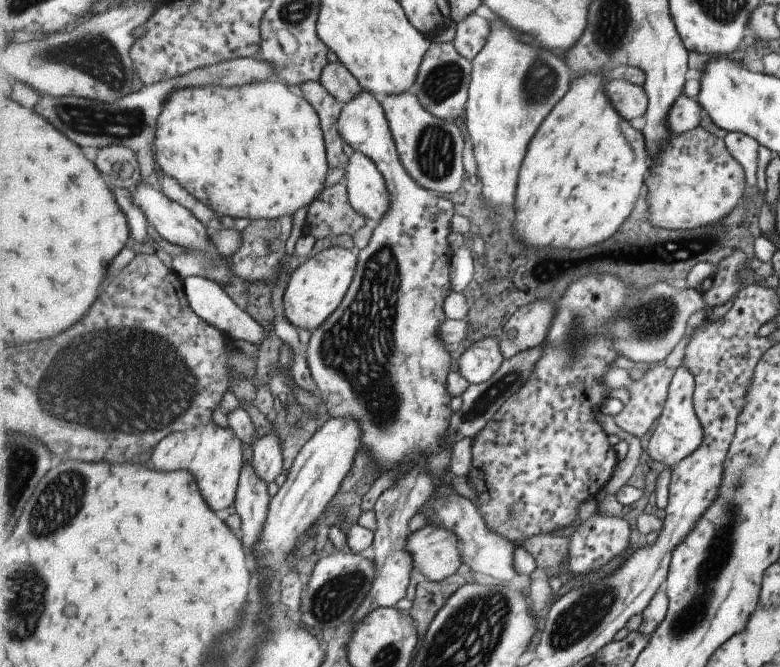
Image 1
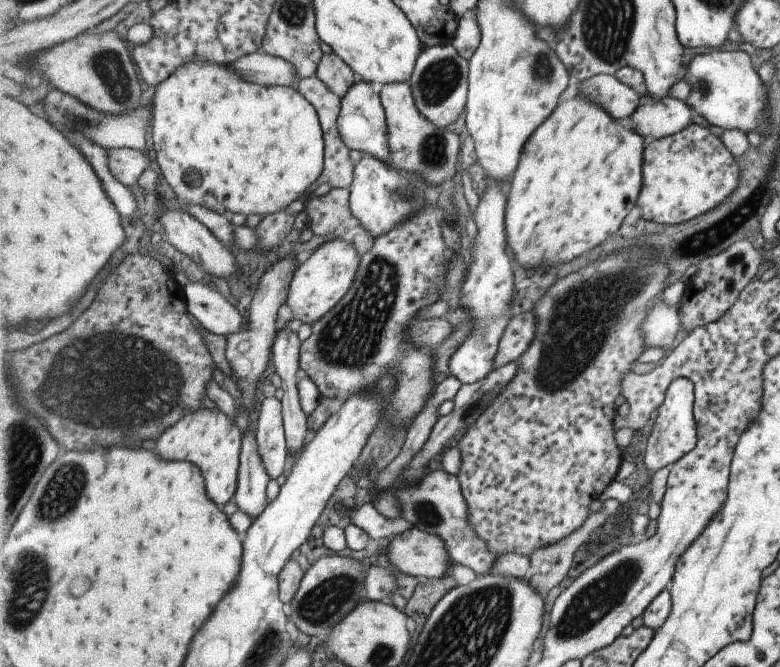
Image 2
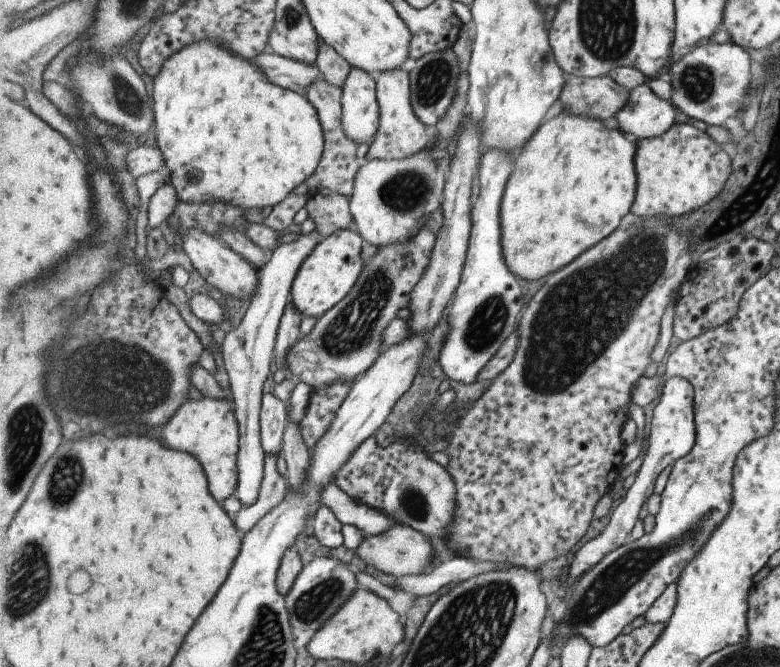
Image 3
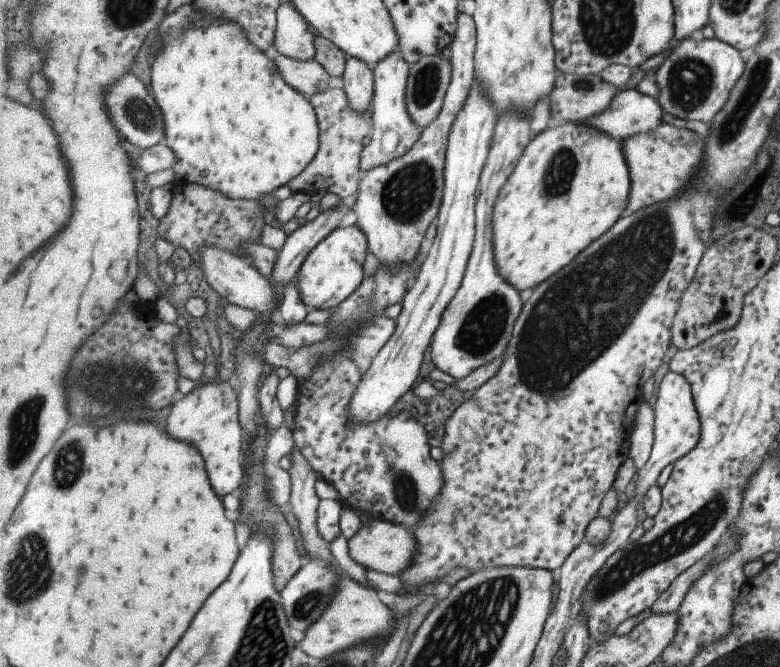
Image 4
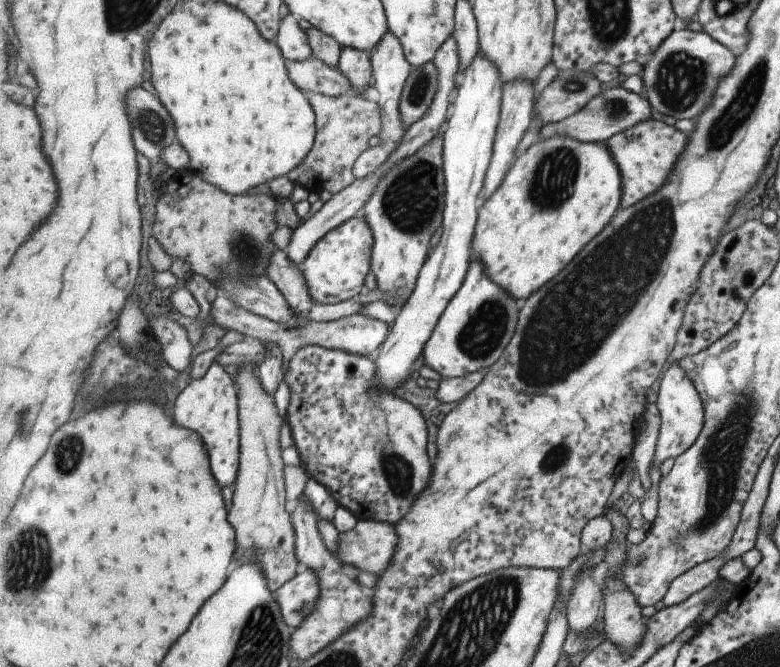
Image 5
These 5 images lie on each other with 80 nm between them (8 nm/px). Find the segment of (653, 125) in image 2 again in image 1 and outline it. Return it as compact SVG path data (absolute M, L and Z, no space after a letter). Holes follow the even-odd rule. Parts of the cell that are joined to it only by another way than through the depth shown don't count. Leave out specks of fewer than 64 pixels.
M685 95L677 97L667 117L670 132L680 135L697 128L701 122L701 108L696 99Z

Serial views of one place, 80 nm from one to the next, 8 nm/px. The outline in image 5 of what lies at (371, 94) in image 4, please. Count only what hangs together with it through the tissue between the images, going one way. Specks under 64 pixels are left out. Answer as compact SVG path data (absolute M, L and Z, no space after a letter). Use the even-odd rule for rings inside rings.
M342 46L339 67L349 77L359 96L367 87L373 86L373 56L369 52Z

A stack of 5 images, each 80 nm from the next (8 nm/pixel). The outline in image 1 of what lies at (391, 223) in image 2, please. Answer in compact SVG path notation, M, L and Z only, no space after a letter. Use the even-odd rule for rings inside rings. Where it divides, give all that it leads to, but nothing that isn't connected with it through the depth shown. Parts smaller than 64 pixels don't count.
M354 151L344 179L353 208L369 219L373 227L379 226L392 208L392 198L386 178L375 161L361 151Z

